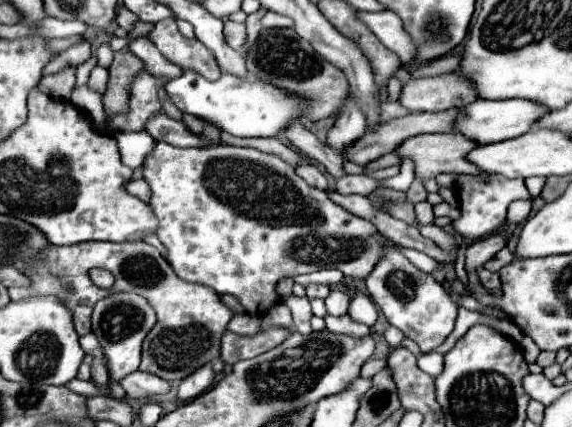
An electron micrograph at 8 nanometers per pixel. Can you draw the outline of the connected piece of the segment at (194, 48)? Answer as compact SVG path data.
M174 18L160 20L148 36L156 44L156 48L180 68L192 68L208 80L218 80L222 76L214 54L202 42L184 38Z

